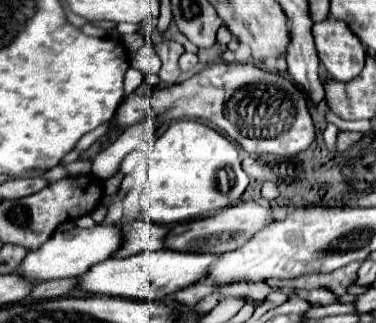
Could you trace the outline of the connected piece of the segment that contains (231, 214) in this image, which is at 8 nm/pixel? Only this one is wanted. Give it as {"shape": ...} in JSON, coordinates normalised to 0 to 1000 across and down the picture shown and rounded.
{"shape":[[[646,622],[646,628],[593,647],[588,659],[566,672],[460,697],[444,734],[434,740],[439,752],[434,765],[455,777],[497,777],[497,783],[598,783],[598,777],[620,777],[641,765],[646,752],[657,752],[657,740],[668,740],[710,690],[715,690],[715,641],[699,641],[678,622]]]}

